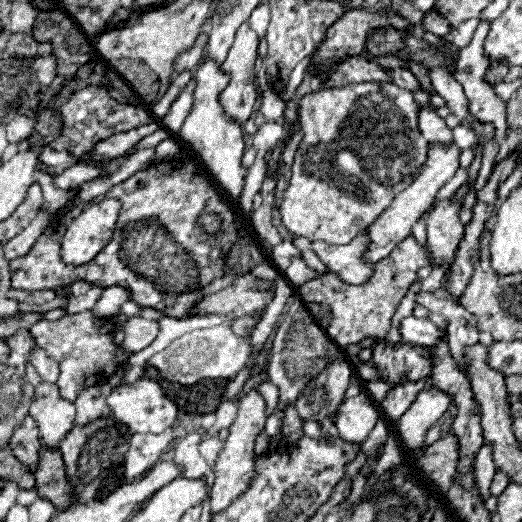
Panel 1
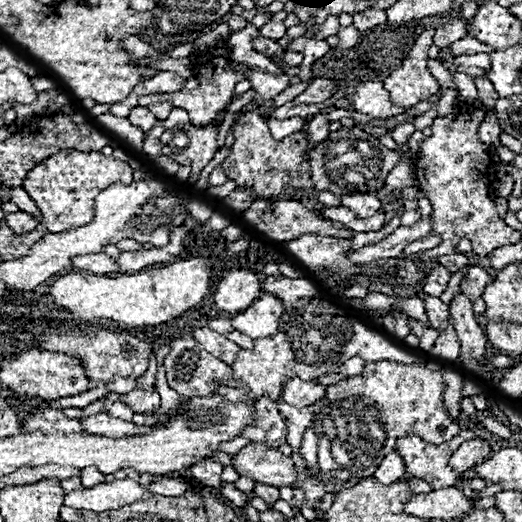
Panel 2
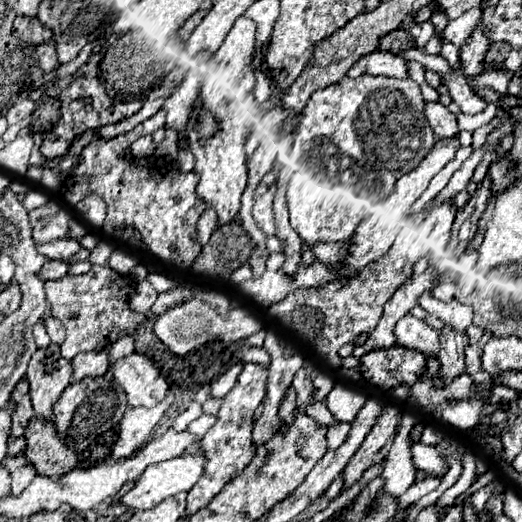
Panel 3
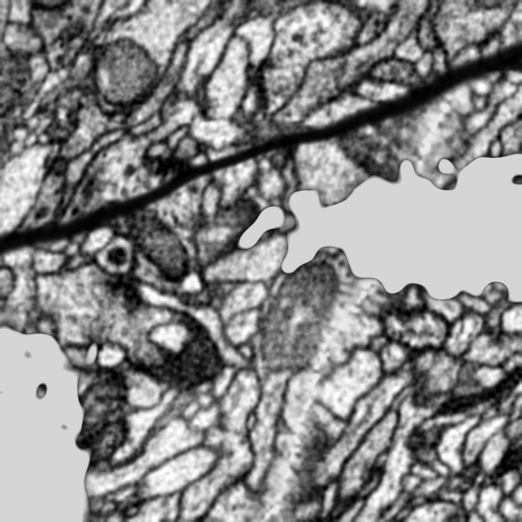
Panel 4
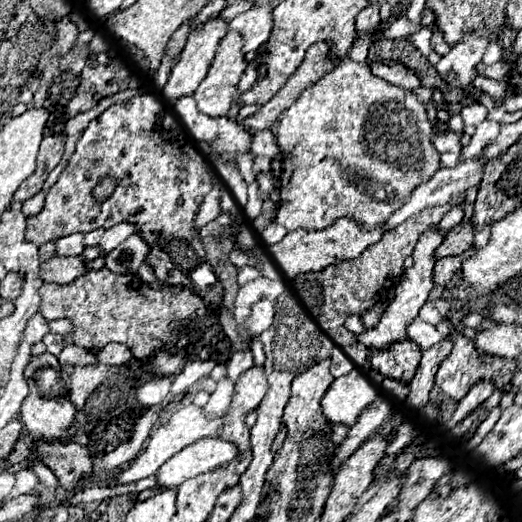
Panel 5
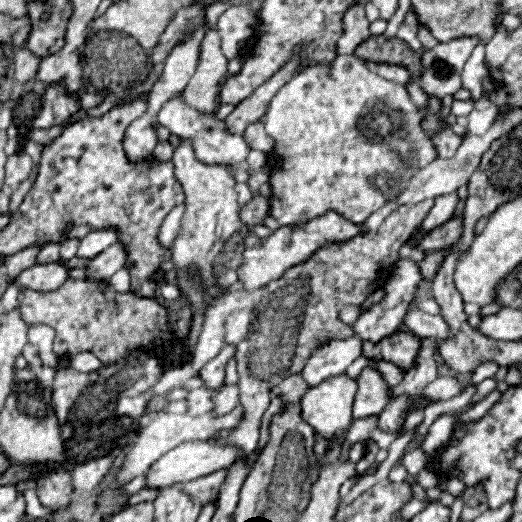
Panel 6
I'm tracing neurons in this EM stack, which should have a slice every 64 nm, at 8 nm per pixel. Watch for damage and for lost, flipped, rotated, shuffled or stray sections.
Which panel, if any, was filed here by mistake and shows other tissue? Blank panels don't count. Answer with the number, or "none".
2

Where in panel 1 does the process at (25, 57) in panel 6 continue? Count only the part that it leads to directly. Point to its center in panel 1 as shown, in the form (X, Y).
(45, 67)

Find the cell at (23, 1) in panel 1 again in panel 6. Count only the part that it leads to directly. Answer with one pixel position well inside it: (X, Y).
(9, 2)

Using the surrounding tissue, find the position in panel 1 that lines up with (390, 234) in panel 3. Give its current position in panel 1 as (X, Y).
(387, 244)

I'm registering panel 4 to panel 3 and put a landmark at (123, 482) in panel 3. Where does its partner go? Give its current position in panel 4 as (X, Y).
(121, 481)

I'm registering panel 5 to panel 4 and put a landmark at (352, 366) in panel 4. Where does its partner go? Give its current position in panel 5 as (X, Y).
(352, 378)

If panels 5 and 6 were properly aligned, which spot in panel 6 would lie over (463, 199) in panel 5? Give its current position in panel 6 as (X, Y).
(456, 188)

